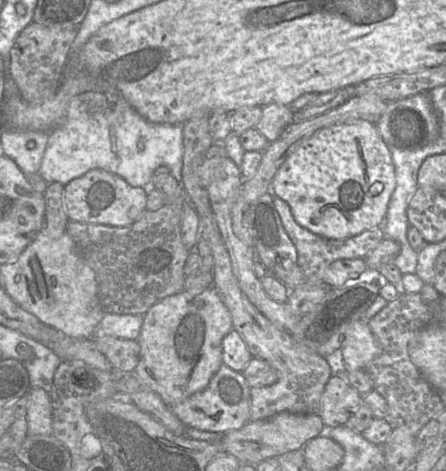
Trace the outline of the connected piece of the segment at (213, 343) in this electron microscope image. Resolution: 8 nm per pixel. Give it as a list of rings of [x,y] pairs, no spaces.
[[[213,286],[199,294],[183,290],[165,297],[143,315],[143,324],[137,338],[140,345],[139,362],[133,374],[142,386],[156,393],[165,404],[175,405],[207,387],[223,364],[222,340],[233,329],[231,313]]]

